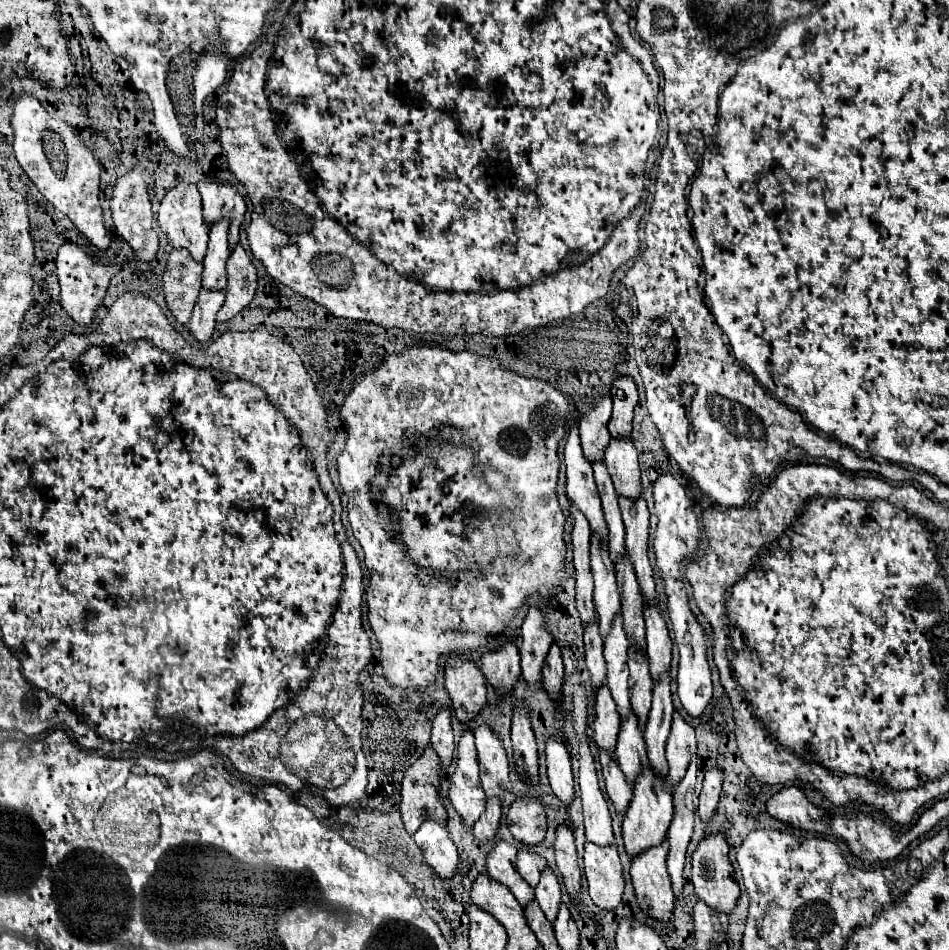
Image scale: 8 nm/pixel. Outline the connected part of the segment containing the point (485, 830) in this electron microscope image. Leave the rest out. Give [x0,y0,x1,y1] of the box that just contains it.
[472,798,502,844]

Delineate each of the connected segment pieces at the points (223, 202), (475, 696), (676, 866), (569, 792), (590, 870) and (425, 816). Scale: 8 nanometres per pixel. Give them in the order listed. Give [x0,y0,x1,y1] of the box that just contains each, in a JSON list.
[[198,174,246,250],[446,658,486,720],[668,762,698,898],[546,738,574,806],[584,844,624,910],[400,746,448,834]]

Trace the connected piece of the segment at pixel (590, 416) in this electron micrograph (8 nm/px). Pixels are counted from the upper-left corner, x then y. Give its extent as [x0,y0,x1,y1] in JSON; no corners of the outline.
[580,396,612,462]

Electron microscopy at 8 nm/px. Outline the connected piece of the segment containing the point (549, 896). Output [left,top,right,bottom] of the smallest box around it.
[534,868,562,922]

